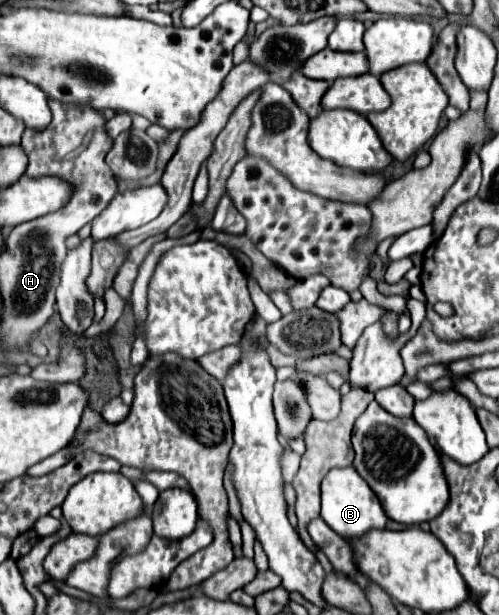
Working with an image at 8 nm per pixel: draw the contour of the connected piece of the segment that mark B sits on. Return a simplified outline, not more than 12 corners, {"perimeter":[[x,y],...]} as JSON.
{"perimeter":[[350,466],[322,480],[322,520],[344,540],[388,516]]}

